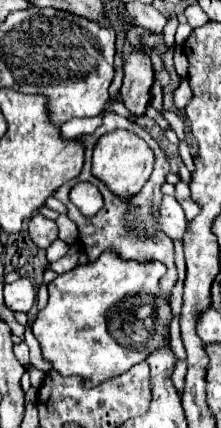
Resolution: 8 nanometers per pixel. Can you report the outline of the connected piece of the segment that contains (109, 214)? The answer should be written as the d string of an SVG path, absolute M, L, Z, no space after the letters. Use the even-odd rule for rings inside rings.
M106 112L102 126L100 126L94 134L82 136L80 142L82 142L84 148L86 148L84 168L82 168L82 172L80 172L78 178L74 178L74 180L70 180L70 182L66 182L64 186L58 188L58 200L68 206L68 218L78 224L78 228L80 228L80 242L82 242L82 246L84 246L84 252L88 254L90 260L96 260L106 248L114 248L114 250L116 250L120 256L124 256L126 260L160 260L160 262L166 264L166 268L168 268L168 270L166 270L166 276L162 276L162 280L160 280L160 288L162 288L166 294L170 294L170 290L172 290L174 284L176 284L174 246L172 246L172 240L170 240L164 232L160 232L158 218L156 218L156 212L158 212L158 206L160 206L160 200L162 200L160 186L166 182L166 174L170 172L170 160L166 158L166 154L162 152L162 148L158 146L158 142L152 140L152 136L150 136L142 126L138 126L138 124L134 124L134 122L130 122L130 120L122 118L122 116L118 116L118 114L114 114L114 112ZM120 128L122 128L122 130L128 130L128 132L134 132L136 136L140 136L142 140L146 140L146 144L150 144L152 150L154 150L154 154L156 154L156 156L154 156L156 162L154 162L154 170L152 170L150 180L144 184L142 192L140 192L138 196L134 196L128 204L124 204L124 202L120 202L116 196L112 196L112 192L108 192L108 188L106 188L104 184L100 184L100 180L96 180L96 178L90 174L92 148L86 148L86 140L98 140L98 138L104 136L106 132L114 132L114 130L120 130ZM78 182L92 182L92 184L102 192L102 196L104 196L104 206L102 206L102 210L98 210L92 218L84 218L84 216L80 214L80 210L78 210L78 208L70 202L70 198L68 198L72 186L76 186Z

